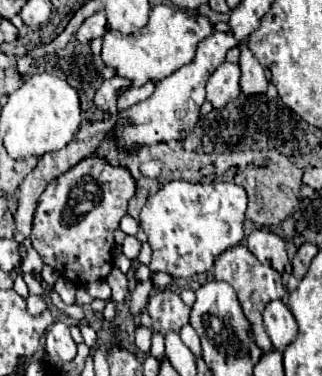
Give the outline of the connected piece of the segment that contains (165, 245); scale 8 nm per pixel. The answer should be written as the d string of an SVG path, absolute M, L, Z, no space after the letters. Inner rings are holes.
M170 181L162 185L154 195L148 197L140 211L140 229L148 235L152 247L150 271L168 273L172 277L192 277L212 269L214 259L226 249L238 245L244 239L244 211L246 211L246 191L234 183L188 183Z

